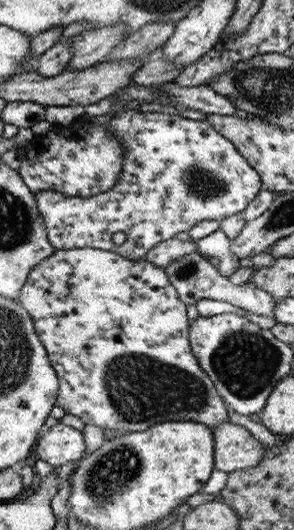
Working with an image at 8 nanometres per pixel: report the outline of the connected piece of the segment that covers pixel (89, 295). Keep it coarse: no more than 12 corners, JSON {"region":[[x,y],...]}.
{"region":[[56,250],[17,301],[61,408],[229,421],[164,267]]}

